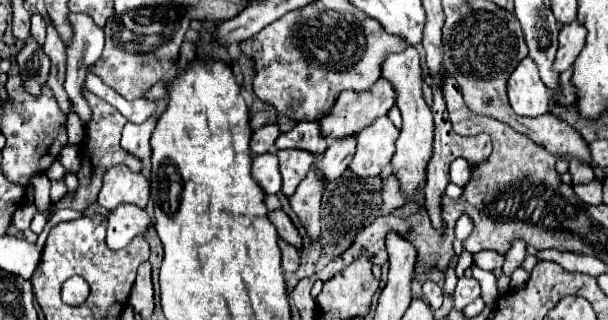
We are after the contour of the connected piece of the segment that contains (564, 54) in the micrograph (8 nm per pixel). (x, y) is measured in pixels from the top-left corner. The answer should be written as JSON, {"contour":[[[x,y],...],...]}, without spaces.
{"contour":[[[577,20],[563,24],[559,32],[559,50],[555,58],[555,70],[557,72],[567,70],[575,62],[583,46],[585,46],[585,26],[581,26],[581,22]]]}

